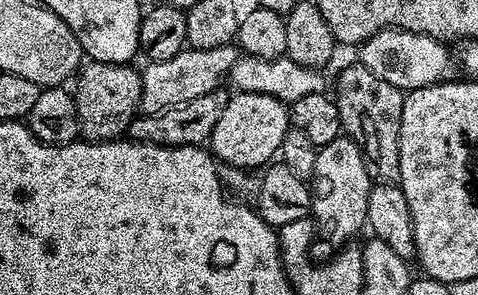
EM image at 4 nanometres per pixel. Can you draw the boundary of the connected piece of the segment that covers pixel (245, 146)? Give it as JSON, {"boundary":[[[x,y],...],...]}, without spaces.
{"boundary":[[[234,92],[224,114],[220,114],[220,122],[216,122],[216,130],[212,130],[208,148],[222,164],[258,170],[281,153],[284,134],[291,127],[290,109],[281,100],[268,94]]]}

